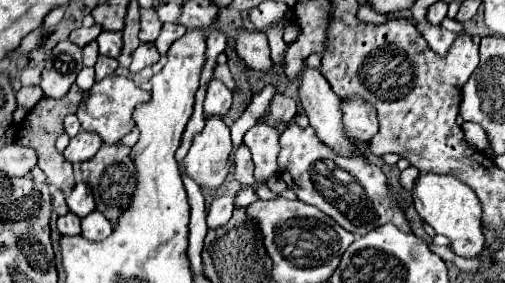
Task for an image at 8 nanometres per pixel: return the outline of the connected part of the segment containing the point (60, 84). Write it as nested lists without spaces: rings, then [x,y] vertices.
[[[60,41],[46,59],[40,87],[48,97],[64,97],[82,71],[82,49],[72,41]]]

